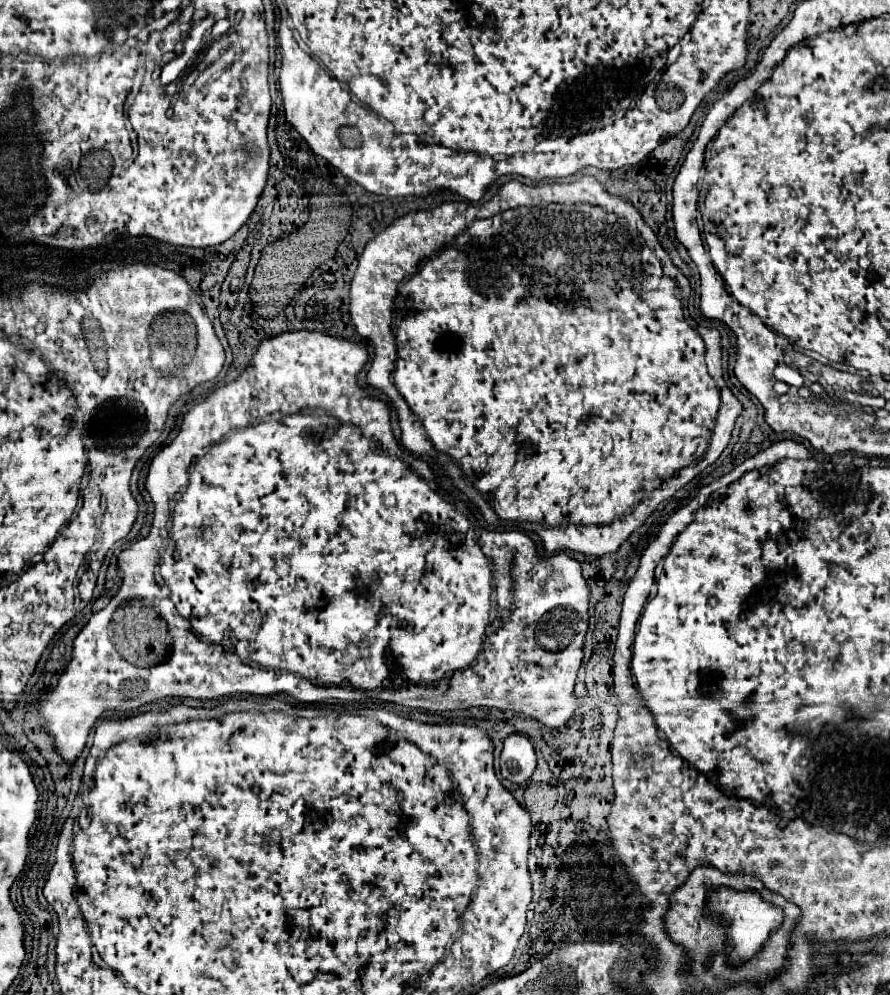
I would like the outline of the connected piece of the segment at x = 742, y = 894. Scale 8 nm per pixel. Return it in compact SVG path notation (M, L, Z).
M719 889L717 893L709 891L709 911L713 911L715 917L727 919L729 925L729 947L727 947L727 955L729 955L729 963L731 965L743 965L747 963L765 943L765 939L769 937L771 929L777 929L783 923L783 911L775 905L763 903L761 895L757 891L735 891L735 889Z

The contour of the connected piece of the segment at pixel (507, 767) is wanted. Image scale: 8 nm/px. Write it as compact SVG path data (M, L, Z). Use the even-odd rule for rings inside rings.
M513 733L505 739L505 747L501 751L501 775L503 779L523 785L531 779L537 765L535 749L529 739L521 733Z

